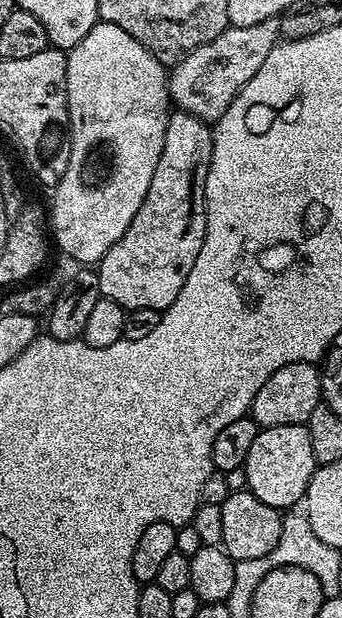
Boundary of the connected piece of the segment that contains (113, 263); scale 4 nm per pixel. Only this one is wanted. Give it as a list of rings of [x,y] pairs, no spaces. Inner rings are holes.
[[[171,111],[168,126],[164,130],[164,150],[160,150],[160,162],[156,162],[156,174],[152,174],[152,186],[148,186],[148,194],[136,210],[136,218],[113,246],[104,254],[104,258],[96,265],[99,278],[99,290],[107,300],[115,300],[120,307],[157,308],[165,310],[176,302],[176,294],[184,290],[184,282],[188,282],[188,274],[196,263],[196,254],[200,254],[200,246],[204,246],[206,233],[206,179],[208,166],[212,156],[214,133],[207,121],[184,111]]]

